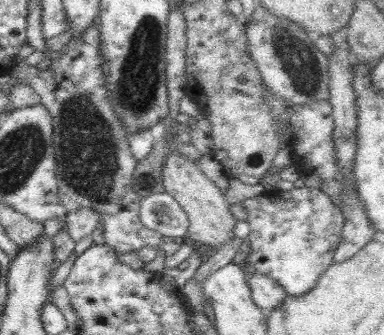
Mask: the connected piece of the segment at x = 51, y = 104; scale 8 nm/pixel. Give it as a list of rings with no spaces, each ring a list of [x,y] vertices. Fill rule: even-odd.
[[[98,18],[84,31],[83,37],[72,39],[64,47],[59,59],[38,71],[37,76],[29,78],[27,82],[34,92],[41,98],[41,103],[48,109],[52,117],[52,128],[55,150],[56,178],[60,202],[67,212],[76,212],[79,208],[91,208],[99,212],[100,222],[104,224],[103,244],[111,246],[118,253],[138,252],[144,246],[158,249],[162,244],[159,232],[146,228],[139,219],[138,196],[132,186],[133,170],[138,161],[132,156],[127,130],[120,118],[111,107],[107,84],[107,70],[105,58],[101,55],[102,41],[100,38]]]

